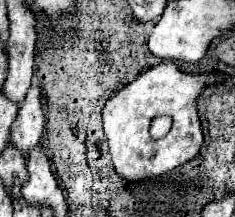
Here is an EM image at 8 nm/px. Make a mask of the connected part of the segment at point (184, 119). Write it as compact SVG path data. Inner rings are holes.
M163 62L141 72L133 82L121 88L103 108L103 130L109 142L115 172L127 182L139 182L157 178L173 168L199 156L203 146L203 130L197 116L197 96L207 84L213 84L215 76L183 74L175 62ZM167 114L173 118L169 134L161 140L149 136L149 124L155 116Z

